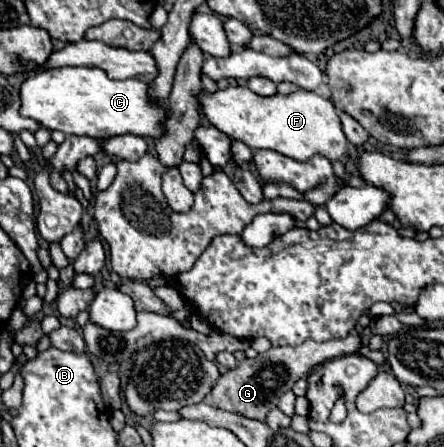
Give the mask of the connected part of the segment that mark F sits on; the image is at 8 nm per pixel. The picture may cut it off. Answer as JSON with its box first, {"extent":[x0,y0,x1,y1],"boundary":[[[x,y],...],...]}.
{"extent":[199,86,349,162],"boundary":[[[229,86],[215,94],[199,94],[199,104],[215,128],[229,138],[243,140],[253,150],[275,150],[299,162],[307,162],[317,154],[331,162],[345,162],[349,156],[349,142],[341,130],[341,120],[333,102],[315,92],[297,90],[287,96],[275,94],[265,98],[243,86]]]}

